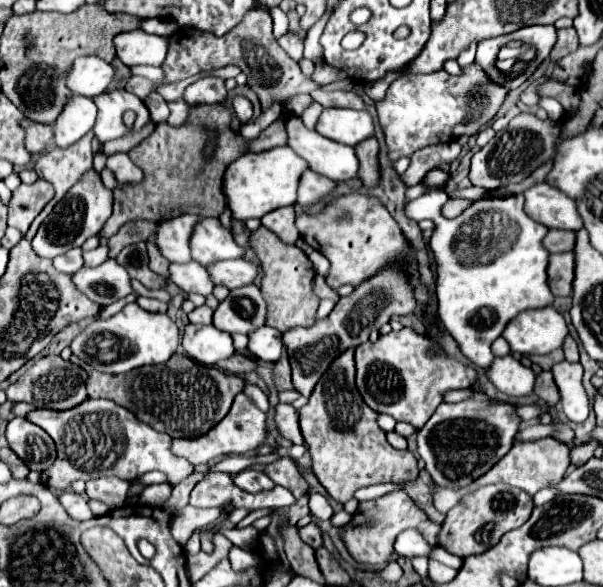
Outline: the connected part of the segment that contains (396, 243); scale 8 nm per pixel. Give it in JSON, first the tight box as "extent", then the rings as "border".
{"extent":[296,194,408,290],"border":[[[362,194],[340,196],[338,200],[328,202],[326,210],[318,216],[298,216],[296,228],[310,246],[318,246],[316,250],[330,260],[326,282],[334,290],[342,284],[358,286],[362,280],[376,274],[388,262],[406,258],[408,250],[408,240],[390,212],[380,204],[378,198]]]}

